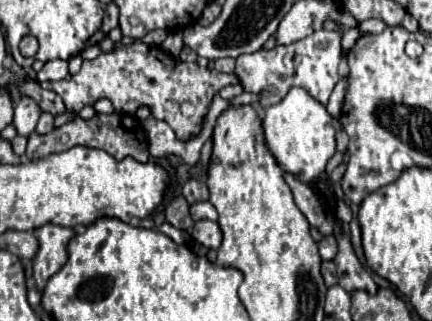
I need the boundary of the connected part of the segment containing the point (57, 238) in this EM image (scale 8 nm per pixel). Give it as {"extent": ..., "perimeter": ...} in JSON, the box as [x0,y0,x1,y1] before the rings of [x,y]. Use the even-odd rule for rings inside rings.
{"extent":[33,225,75,291],"perimeter":[[[43,225],[37,227],[33,235],[39,239],[39,251],[33,257],[33,277],[37,289],[43,291],[47,279],[67,261],[67,243],[75,231],[61,225]]]}

